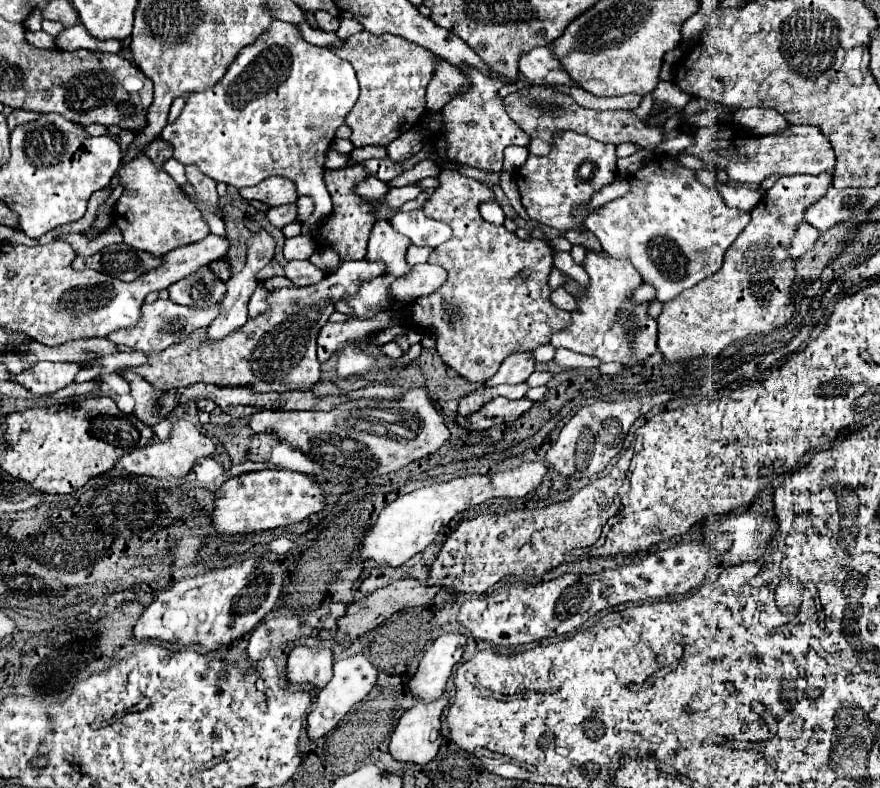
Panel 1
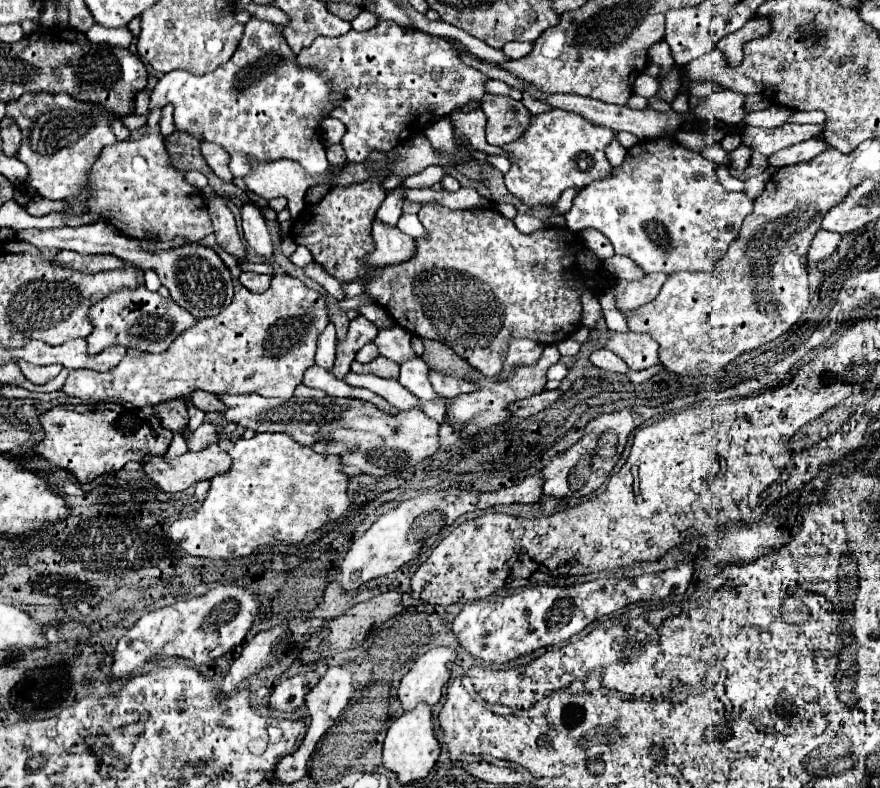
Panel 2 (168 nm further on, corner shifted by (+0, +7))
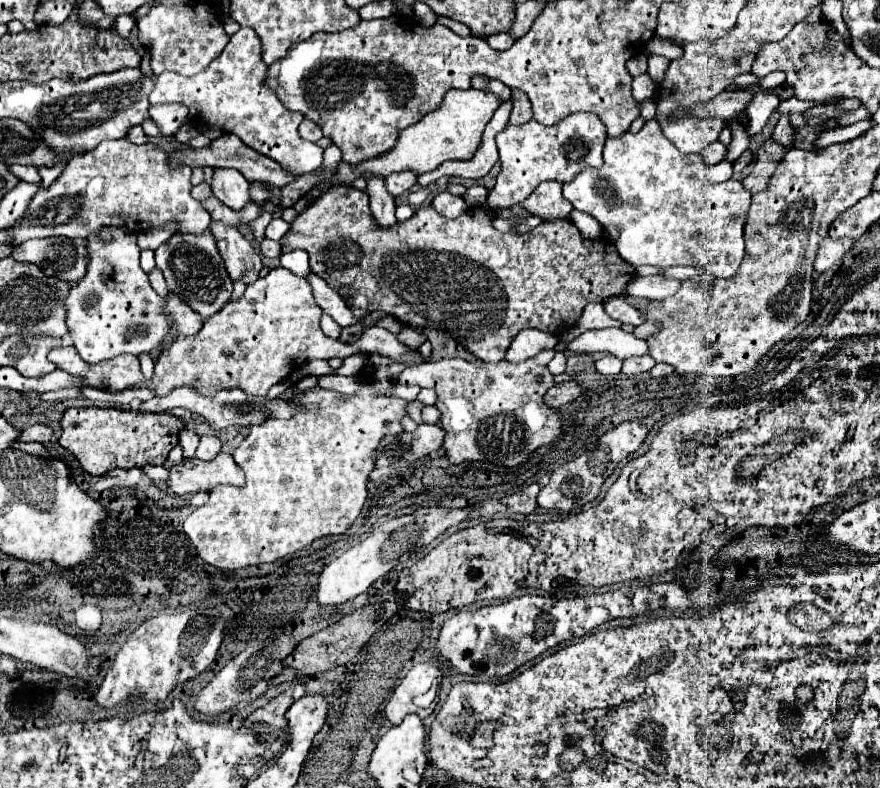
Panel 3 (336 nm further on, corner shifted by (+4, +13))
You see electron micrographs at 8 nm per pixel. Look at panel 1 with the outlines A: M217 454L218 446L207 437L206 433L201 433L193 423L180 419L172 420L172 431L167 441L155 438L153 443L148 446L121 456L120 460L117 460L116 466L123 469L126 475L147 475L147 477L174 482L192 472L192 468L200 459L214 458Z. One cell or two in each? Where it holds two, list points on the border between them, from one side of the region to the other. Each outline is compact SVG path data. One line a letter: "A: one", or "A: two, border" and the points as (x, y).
A: one

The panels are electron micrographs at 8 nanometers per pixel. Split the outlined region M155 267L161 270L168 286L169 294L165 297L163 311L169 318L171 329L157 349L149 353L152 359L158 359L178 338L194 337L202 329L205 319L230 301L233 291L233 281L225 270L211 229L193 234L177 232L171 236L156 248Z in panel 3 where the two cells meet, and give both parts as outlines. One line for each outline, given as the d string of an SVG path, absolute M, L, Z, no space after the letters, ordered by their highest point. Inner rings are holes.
M211 229L193 234L177 232L171 236L156 248L155 267L164 275L169 293L178 295L203 319L216 314L230 301L233 281L225 270Z
M169 293L164 303L164 315L169 318L171 329L165 339L160 341L157 349L149 353L152 359L158 359L178 338L194 337L202 329L205 321L187 302L174 293Z

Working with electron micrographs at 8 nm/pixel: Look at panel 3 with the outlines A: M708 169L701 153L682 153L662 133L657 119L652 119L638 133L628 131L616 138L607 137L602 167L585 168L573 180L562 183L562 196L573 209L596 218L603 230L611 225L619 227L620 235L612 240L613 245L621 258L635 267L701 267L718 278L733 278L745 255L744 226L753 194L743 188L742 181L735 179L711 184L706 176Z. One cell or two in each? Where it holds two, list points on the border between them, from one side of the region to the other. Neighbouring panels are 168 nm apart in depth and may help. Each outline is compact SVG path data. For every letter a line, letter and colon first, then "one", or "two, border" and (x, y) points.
A: one

